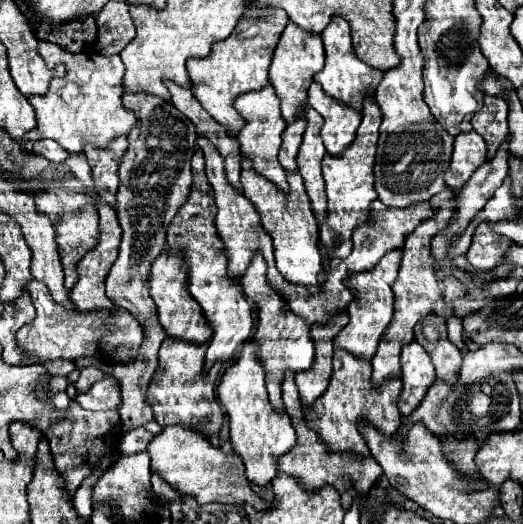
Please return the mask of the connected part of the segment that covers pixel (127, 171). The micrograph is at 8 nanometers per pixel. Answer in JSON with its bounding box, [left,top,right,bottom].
[107,94,199,430]

